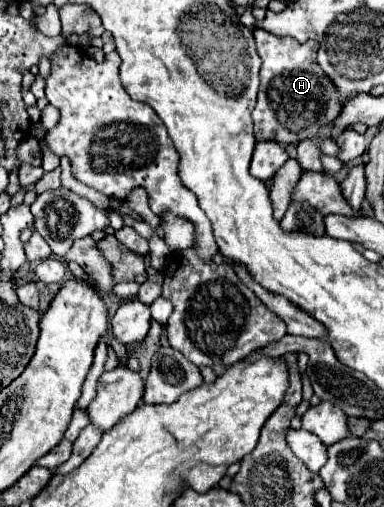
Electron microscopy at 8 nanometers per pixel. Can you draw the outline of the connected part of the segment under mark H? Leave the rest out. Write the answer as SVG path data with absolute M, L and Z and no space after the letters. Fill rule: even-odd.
M254 29L254 39L256 39L256 51L262 59L260 91L258 91L256 107L252 111L256 141L276 139L278 143L292 143L294 137L298 137L300 141L316 135L316 131L324 123L330 123L336 117L336 107L340 107L340 95L332 91L332 83L328 83L328 79L324 79L320 69L316 67L316 43L312 41L298 43L292 37L276 37L264 29Z

